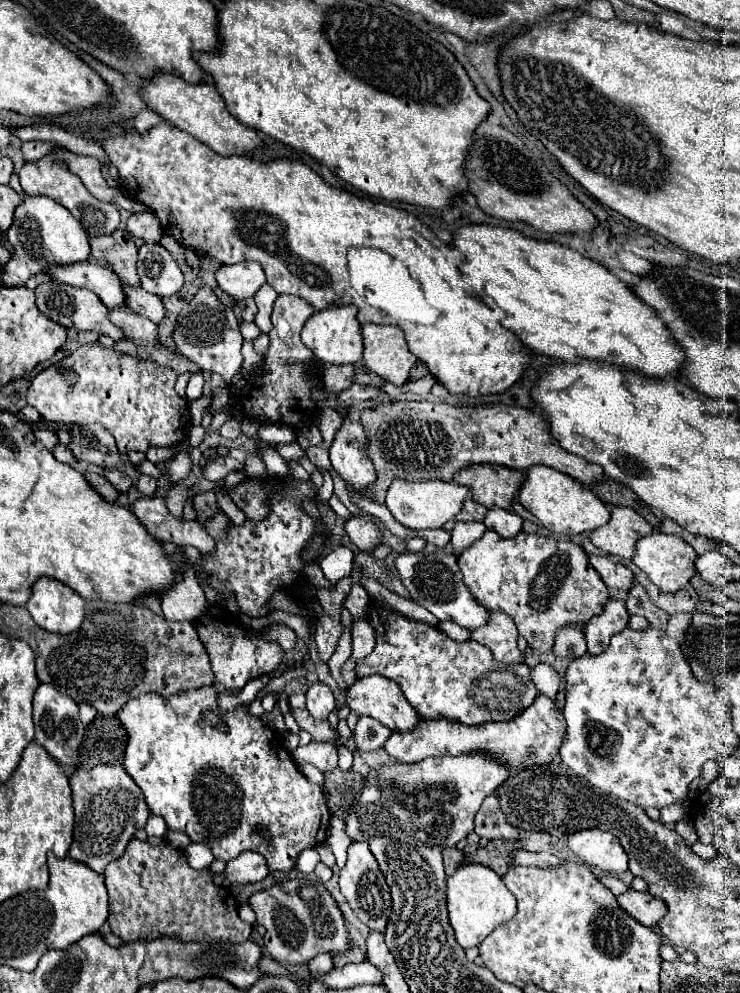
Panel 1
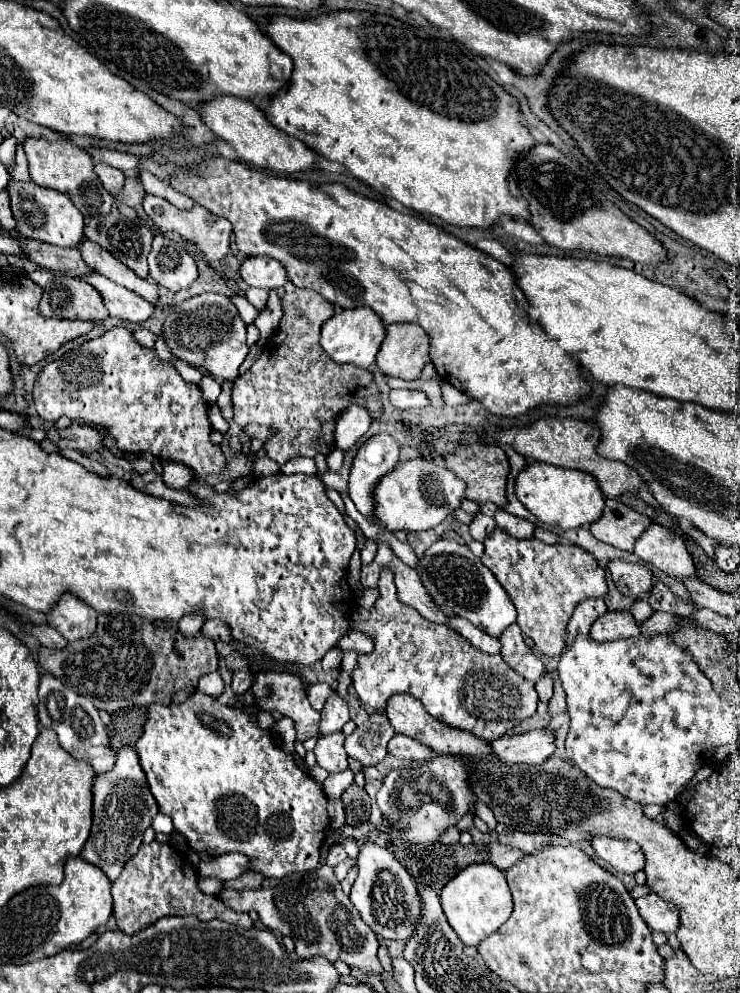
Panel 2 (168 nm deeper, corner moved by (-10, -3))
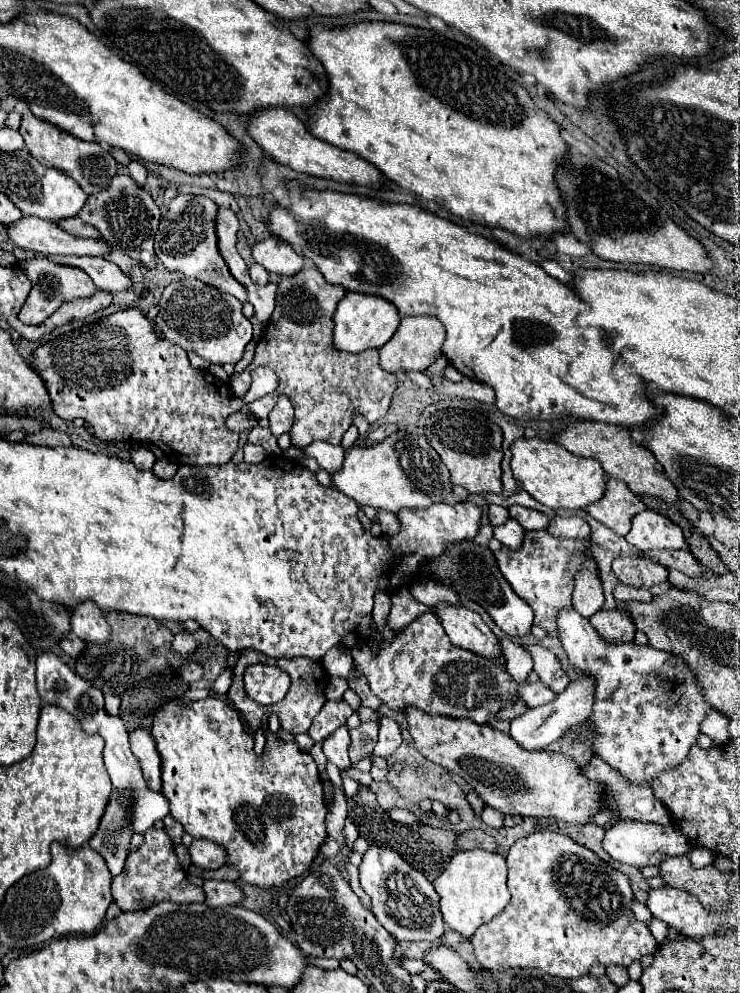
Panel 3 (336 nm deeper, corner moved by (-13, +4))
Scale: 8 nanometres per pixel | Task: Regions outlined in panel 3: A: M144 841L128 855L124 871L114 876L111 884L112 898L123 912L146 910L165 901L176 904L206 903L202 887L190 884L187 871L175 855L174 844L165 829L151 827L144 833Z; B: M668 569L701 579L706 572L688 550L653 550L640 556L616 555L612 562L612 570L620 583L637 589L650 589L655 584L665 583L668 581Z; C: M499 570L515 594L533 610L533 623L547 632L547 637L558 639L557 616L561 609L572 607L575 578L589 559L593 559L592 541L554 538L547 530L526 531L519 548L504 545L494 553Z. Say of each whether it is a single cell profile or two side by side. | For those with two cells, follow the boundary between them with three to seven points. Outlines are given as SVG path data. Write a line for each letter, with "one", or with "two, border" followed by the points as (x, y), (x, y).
A: one
B: two, border (642, 554), (652, 558), (667, 569)
C: one

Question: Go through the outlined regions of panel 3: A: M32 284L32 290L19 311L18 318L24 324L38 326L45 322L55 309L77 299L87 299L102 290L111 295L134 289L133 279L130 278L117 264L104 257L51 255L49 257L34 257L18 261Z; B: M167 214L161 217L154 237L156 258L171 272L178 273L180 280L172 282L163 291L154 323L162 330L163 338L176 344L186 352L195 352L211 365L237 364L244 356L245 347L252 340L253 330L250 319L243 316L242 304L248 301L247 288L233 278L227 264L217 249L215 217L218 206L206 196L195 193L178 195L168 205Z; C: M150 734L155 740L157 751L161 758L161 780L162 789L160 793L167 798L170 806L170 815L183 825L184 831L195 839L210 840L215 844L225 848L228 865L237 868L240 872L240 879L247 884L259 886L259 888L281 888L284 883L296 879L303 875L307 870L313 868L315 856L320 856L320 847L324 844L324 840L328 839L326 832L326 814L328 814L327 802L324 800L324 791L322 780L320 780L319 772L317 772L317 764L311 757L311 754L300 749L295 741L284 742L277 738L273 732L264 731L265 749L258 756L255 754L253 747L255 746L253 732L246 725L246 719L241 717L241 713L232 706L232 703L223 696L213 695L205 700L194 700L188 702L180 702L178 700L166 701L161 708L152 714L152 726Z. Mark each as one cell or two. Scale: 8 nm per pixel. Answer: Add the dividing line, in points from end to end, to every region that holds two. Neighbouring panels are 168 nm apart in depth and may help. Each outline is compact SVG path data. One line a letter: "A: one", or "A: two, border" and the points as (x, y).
A: two, border (48, 258), (53, 262), (78, 267), (83, 270), (98, 289)
B: two, border (181, 276), (193, 277), (213, 285), (223, 292), (232, 295), (241, 304)
C: one

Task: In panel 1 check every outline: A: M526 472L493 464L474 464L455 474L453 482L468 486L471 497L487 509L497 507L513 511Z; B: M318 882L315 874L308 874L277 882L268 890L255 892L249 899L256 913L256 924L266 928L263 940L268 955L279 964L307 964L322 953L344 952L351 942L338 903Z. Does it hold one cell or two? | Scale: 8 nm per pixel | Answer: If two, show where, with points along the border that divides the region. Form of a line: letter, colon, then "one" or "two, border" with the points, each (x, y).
A: one
B: one

